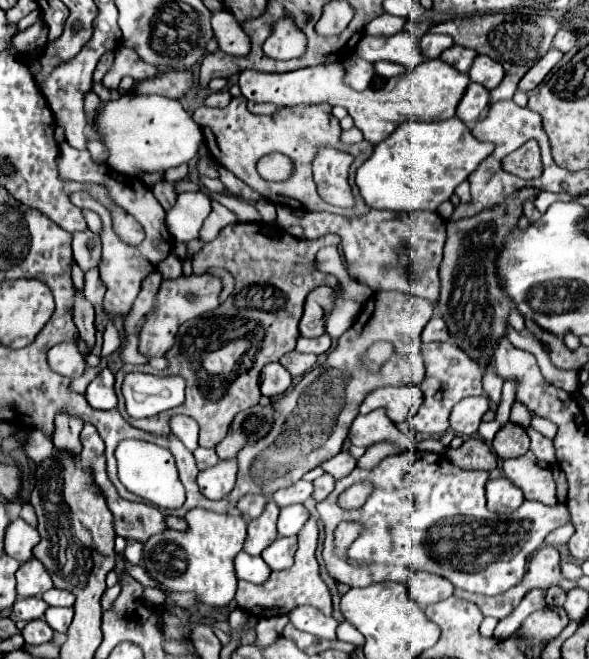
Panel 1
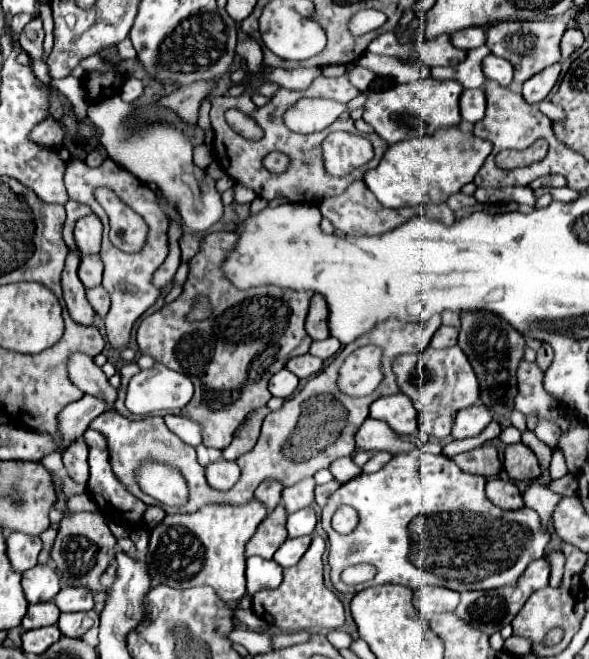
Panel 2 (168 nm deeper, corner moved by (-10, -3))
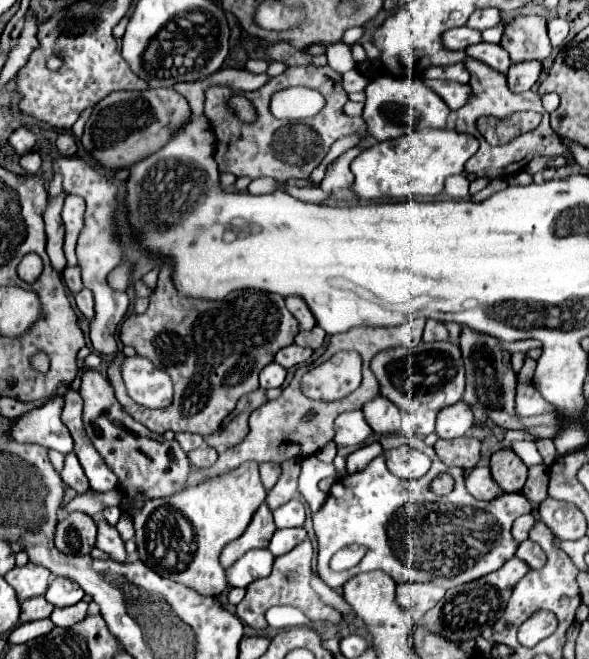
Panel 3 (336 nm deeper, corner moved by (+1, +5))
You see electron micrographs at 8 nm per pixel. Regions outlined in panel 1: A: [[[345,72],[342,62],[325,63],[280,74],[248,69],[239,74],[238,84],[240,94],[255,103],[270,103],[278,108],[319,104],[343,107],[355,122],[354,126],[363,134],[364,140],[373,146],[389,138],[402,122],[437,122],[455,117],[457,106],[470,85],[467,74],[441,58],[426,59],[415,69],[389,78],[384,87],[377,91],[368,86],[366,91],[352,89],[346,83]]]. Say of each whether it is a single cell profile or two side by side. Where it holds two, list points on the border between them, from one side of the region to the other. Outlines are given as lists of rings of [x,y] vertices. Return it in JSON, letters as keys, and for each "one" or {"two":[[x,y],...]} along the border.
{"A":"one"}

